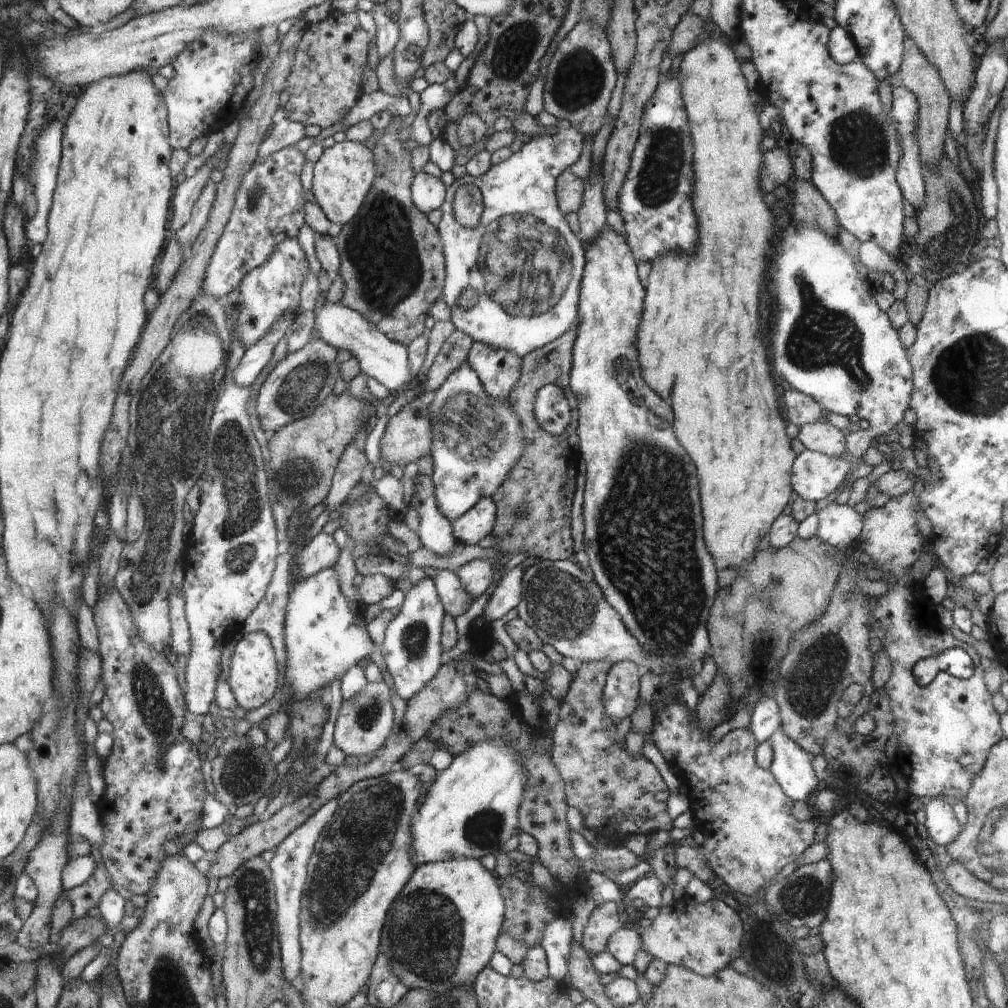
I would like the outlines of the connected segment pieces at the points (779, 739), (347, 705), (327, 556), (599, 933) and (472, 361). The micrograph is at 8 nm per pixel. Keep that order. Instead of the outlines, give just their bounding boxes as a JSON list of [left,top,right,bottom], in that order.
[[768,726,819,802],[334,680,394,755],[294,533,341,579],[581,901,624,957],[467,341,524,401]]

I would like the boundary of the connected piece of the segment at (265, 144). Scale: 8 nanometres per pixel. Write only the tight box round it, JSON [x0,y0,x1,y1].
[255,118,304,164]

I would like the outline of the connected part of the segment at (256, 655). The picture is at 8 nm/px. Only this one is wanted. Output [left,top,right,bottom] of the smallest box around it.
[227,631,278,711]

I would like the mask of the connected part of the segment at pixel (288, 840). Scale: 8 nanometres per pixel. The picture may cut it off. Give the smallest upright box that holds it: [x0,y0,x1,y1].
[270,798,338,984]

